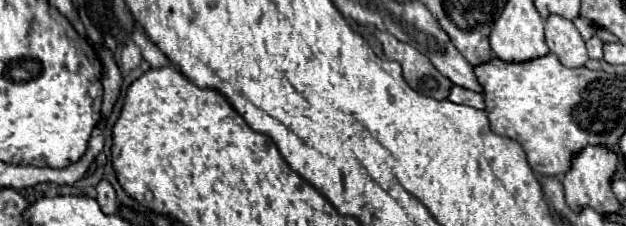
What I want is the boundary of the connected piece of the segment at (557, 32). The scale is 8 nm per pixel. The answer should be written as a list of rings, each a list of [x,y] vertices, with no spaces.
[[[548,16],[546,20],[546,42],[552,54],[568,68],[580,68],[586,64],[588,54],[584,40],[576,26],[562,16]]]

